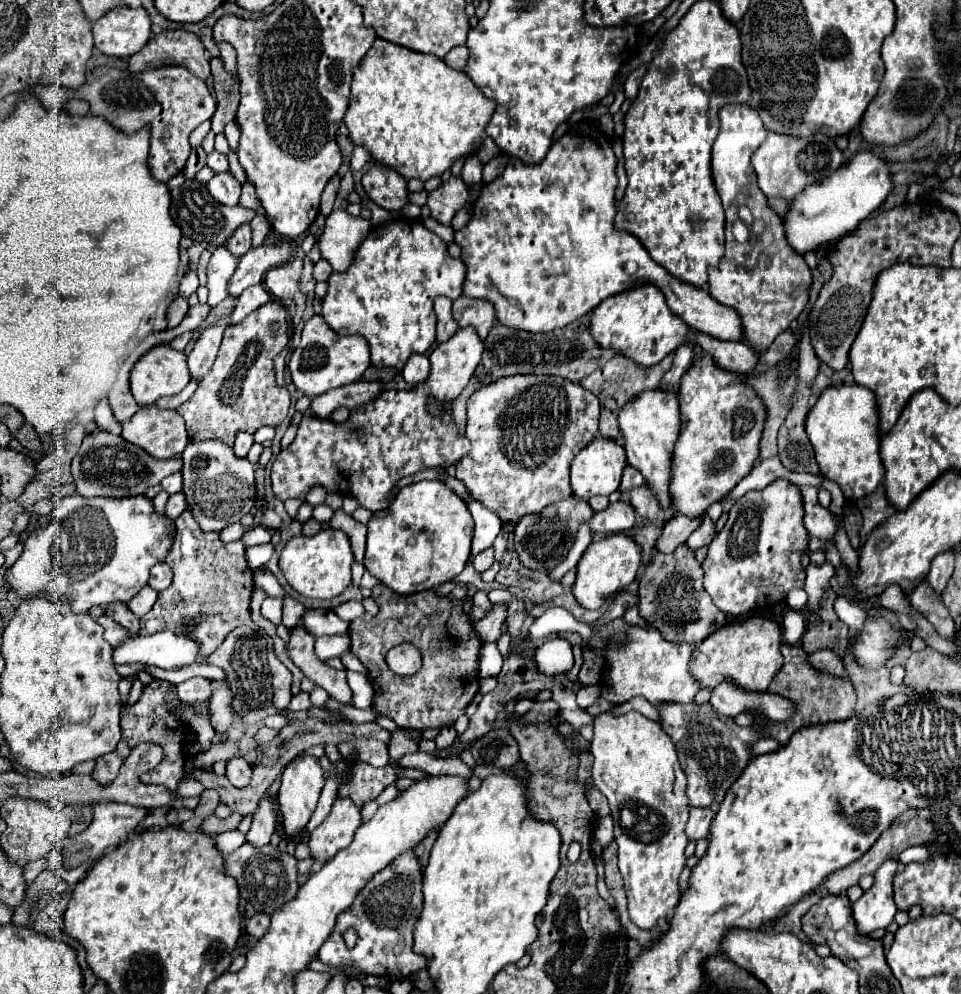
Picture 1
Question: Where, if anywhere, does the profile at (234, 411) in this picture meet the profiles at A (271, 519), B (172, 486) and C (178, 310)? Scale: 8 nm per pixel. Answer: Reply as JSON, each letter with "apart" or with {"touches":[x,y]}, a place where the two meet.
{"A":"apart","B":"apart","C":"apart"}

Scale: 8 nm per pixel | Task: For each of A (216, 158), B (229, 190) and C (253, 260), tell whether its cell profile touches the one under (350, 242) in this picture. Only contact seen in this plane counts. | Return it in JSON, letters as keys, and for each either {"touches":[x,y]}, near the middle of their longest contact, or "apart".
{"A":"apart","B":"apart","C":"apart"}

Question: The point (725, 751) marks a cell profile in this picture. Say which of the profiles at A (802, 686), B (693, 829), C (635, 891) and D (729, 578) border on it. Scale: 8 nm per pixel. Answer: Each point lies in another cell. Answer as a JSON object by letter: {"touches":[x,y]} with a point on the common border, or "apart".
{"A":{"touches":[766,727]},"B":{"touches":[700,807]},"C":{"touches":[678,761]},"D":"apart"}

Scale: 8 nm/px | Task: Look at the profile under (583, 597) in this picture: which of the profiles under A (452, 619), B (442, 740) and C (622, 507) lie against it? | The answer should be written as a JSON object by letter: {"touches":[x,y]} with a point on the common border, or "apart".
{"A":"apart","B":"apart","C":{"touches":[613,533]}}

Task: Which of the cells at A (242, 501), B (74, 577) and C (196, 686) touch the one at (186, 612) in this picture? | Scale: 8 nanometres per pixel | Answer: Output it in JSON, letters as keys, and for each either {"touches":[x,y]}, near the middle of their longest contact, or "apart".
{"A":{"touches":[199,523]},"B":{"touches":[173,541]},"C":"apart"}

